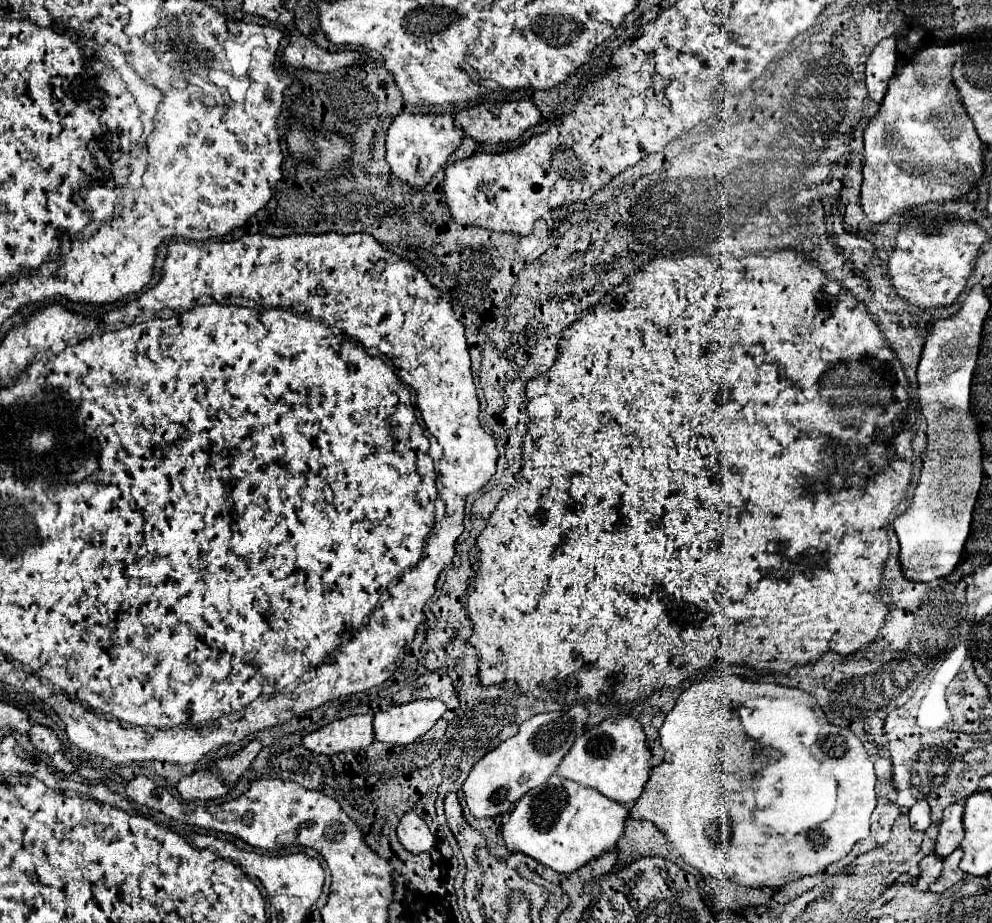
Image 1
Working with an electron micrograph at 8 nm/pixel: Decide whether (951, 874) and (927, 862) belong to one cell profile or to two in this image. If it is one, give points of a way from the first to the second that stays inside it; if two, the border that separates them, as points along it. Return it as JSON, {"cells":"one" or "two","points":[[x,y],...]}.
{"cells":"two","points":[[929,890],[929,887],[934,882],[936,882],[936,880],[938,880],[940,874],[942,873],[944,867],[944,858]]}

